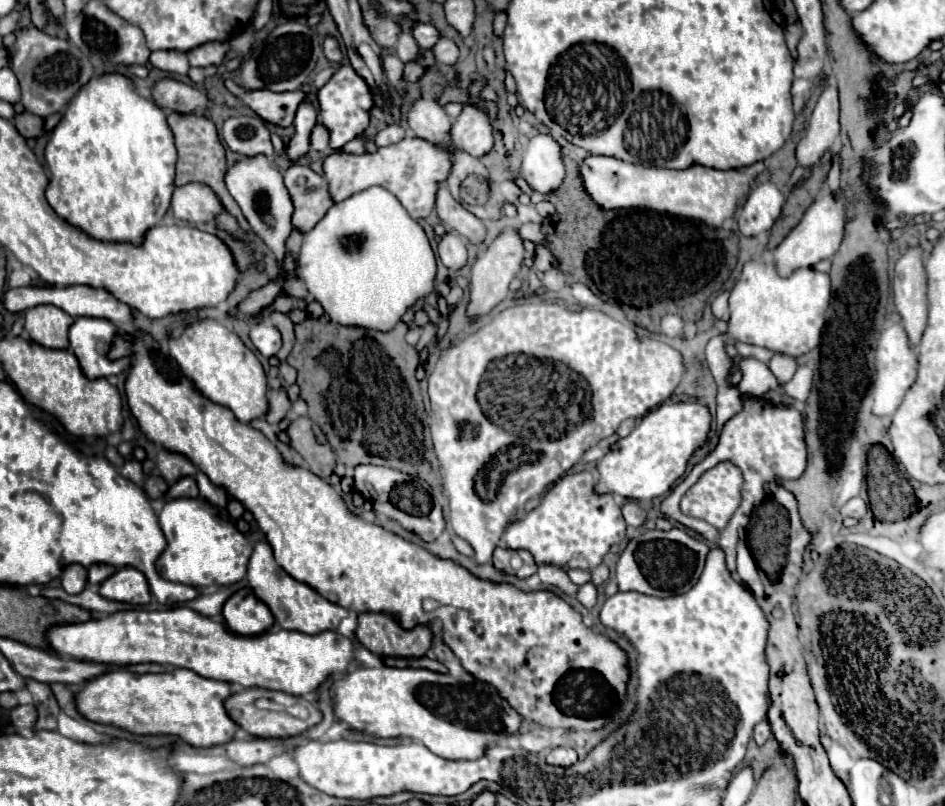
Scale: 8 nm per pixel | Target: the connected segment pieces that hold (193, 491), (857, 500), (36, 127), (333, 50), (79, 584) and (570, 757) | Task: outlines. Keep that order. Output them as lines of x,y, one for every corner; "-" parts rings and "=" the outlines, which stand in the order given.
182,477
182,479
178,479
176,483
170,485
168,497
182,497
182,495
198,497
198,485
196,485
194,477
=
854,497
850,499
844,507
842,507
842,515
848,515
848,517
856,517
856,519
862,519
866,515
866,503
862,497
=
24,111
22,115
16,115
14,117
14,125
20,131
20,135
26,137
26,139
30,139
30,137
36,139
36,137
46,135
44,133
44,119
42,117
36,117
36,115
28,113
28,111
=
328,37
328,39
324,41
324,55
326,55
326,59
332,61
332,63
340,63
340,61
342,61
342,53
340,53
340,47
338,47
336,39
=
72,563
72,565
68,565
68,569
64,569
60,581
62,581
62,589
66,593
72,593
74,595
74,593
80,593
86,587
88,573
86,573
86,569
82,565
=
556,747
556,749
552,749
552,751
548,753
546,761
548,761
550,765
570,767
570,765
574,765
574,763
578,761
578,755
576,755
576,751
574,751
572,747

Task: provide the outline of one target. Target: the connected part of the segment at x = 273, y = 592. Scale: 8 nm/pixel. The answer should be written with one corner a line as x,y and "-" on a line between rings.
262,541
254,547
254,553
250,557
248,563
248,583
254,589
256,597
260,597
272,611
272,615
276,617
278,625
282,629
292,629
292,631
302,631
308,635
316,635
322,633
326,629
336,631
336,627
340,625
340,621
348,615
348,611
328,599
324,599
316,589
312,589
306,583
300,583
296,579
292,579
274,559
274,551
272,547

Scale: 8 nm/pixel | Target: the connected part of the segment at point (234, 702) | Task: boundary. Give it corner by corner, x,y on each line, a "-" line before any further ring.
250,689
250,691
242,691
242,693
232,693
232,695
226,699
226,711
228,711
228,715
230,715
242,729
246,729
248,733
252,733
252,735
256,735
256,737
262,737
262,739
268,739
268,737
294,737
294,735
300,735
300,733
304,733
306,729
310,729
310,727
314,727
314,725
318,725
318,723
322,721
320,709
316,709
316,707
314,707
312,703
308,703
306,699
302,699
302,701
304,701
304,705
308,707
310,715
308,715
308,719
302,721
302,719
292,717
292,715
284,713
284,711
266,711
266,709
258,709
258,707
254,705
254,701
260,699
260,697
274,699
274,701
288,699
288,695
284,695
284,693
266,691
266,689

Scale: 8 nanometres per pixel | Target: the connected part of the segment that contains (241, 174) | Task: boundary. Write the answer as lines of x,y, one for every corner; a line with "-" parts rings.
266,155
240,157
238,161
234,161
228,167
224,181
226,181
230,195
240,205
246,221
250,223
250,229
256,233
256,237
260,237
266,243
266,247
274,253
274,257
282,265
284,253
286,253
284,243
286,243
290,231
294,229
294,225
290,221
292,213
294,213
294,205
292,205
290,193
282,181
282,173
278,171
278,167

